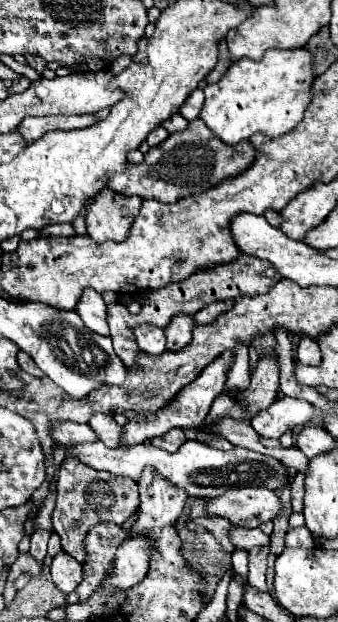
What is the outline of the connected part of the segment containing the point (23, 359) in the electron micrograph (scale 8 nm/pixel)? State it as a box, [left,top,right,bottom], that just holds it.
[18,352,44,378]

